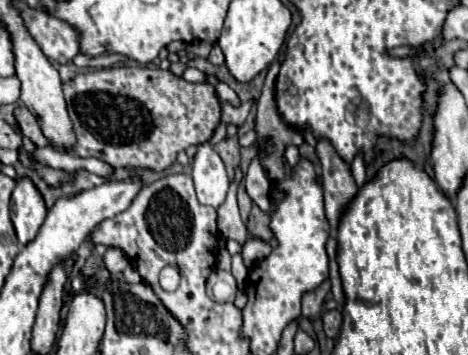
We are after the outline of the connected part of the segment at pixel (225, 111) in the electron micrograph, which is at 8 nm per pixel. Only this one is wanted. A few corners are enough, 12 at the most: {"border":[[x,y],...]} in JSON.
{"border":[[222,102],[222,122],[242,126],[250,102],[240,108]]}

